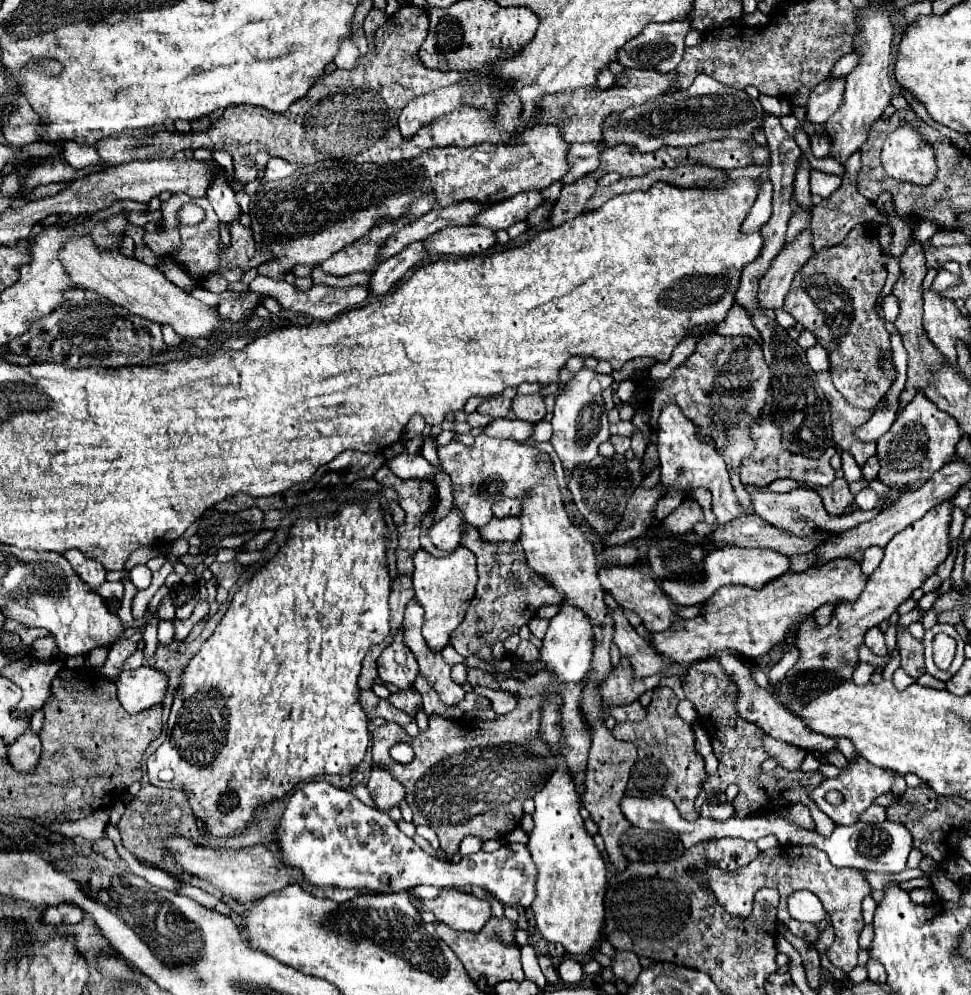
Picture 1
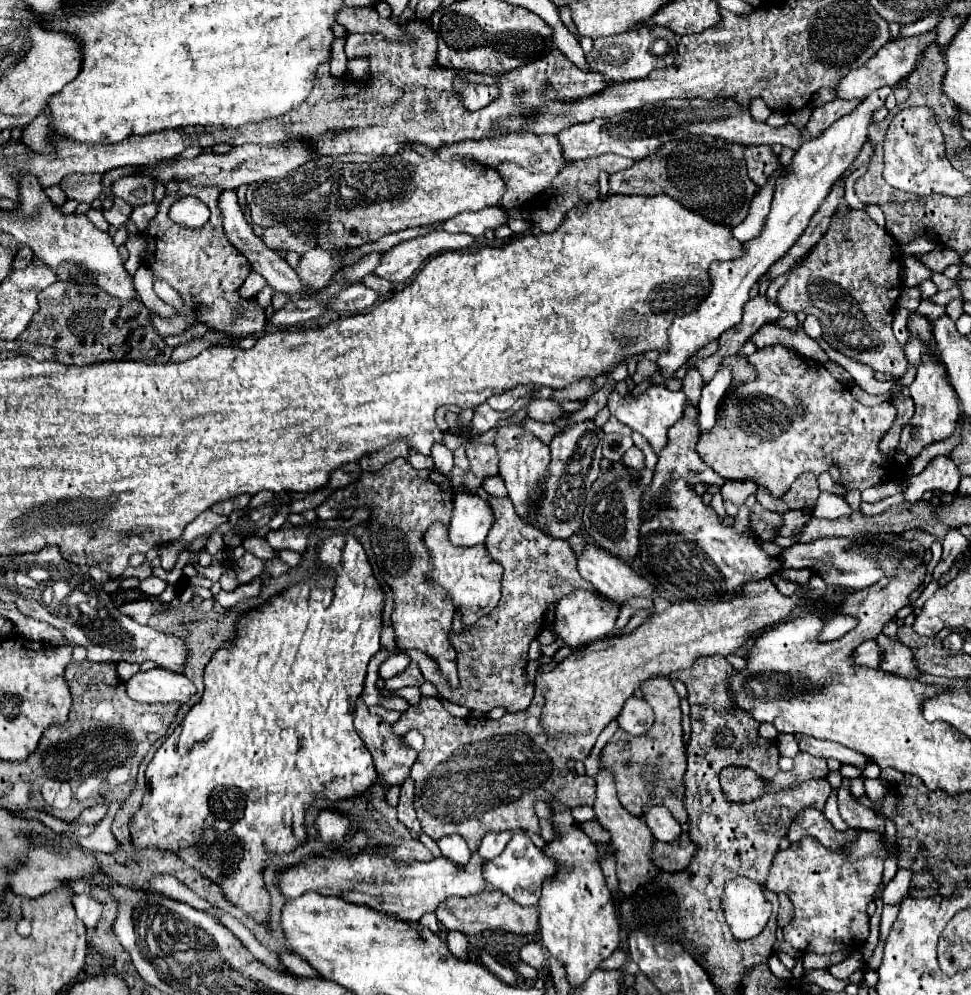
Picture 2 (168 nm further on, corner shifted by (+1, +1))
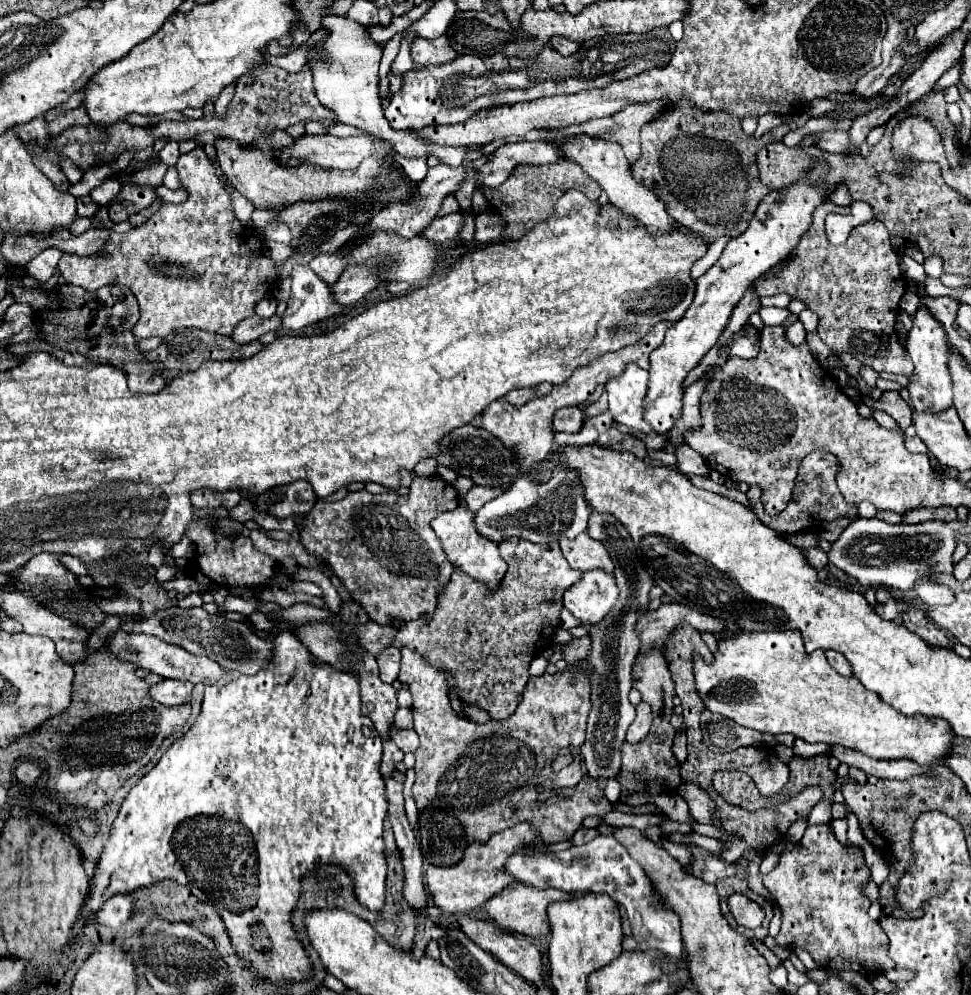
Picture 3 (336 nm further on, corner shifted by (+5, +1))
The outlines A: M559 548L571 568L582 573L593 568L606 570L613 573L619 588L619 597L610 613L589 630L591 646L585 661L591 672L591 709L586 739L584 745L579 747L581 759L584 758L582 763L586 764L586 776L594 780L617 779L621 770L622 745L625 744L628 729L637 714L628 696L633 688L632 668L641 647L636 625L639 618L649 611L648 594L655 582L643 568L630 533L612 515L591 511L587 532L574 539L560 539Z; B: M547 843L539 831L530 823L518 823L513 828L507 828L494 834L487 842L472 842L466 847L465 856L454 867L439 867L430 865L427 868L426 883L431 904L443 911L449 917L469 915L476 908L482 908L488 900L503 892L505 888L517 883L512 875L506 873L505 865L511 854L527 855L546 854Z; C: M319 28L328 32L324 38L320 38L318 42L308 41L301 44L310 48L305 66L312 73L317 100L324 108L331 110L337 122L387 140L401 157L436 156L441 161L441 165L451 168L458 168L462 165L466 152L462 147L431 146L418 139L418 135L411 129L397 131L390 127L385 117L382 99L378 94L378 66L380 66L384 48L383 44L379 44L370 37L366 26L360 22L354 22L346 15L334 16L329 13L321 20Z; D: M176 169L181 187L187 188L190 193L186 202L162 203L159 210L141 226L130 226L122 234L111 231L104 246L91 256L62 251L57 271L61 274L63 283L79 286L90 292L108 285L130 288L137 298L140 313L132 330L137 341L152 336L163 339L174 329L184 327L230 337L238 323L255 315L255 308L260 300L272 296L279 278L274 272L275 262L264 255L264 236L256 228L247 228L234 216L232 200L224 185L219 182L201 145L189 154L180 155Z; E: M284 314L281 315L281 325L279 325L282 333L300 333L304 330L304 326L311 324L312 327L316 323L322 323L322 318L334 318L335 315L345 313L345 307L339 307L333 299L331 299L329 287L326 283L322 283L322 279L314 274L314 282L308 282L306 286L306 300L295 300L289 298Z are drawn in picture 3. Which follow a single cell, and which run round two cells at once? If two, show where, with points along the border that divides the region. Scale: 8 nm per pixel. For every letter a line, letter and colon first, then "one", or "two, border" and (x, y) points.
A: two, border (586, 533), (598, 539), (604, 545), (613, 564), (613, 572)
B: one
C: one
D: one
E: one

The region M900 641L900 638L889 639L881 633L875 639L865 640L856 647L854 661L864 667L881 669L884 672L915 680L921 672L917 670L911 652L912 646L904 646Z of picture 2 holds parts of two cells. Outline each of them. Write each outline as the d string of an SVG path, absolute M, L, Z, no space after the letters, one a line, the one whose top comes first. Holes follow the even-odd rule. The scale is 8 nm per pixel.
M883 633L875 637L875 641L878 642L882 651L879 669L909 680L915 680L921 675L911 652L912 646L904 646L900 644L900 638L889 639Z
M869 639L859 644L854 651L854 661L858 665L879 669L882 651L875 639Z

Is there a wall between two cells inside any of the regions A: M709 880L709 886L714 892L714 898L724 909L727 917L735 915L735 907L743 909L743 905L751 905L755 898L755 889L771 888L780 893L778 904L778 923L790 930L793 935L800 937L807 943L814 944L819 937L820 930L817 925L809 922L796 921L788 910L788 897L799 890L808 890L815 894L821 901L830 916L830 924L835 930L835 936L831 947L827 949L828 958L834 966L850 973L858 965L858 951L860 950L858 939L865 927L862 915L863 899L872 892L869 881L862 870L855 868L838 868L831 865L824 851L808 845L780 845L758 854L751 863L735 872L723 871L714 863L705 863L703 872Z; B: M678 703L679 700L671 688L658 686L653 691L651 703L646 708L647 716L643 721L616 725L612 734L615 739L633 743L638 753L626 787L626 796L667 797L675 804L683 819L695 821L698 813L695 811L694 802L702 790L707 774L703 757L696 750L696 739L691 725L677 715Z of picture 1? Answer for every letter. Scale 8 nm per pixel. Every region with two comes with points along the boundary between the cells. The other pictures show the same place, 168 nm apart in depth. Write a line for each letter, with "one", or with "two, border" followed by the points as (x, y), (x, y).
A: one
B: one

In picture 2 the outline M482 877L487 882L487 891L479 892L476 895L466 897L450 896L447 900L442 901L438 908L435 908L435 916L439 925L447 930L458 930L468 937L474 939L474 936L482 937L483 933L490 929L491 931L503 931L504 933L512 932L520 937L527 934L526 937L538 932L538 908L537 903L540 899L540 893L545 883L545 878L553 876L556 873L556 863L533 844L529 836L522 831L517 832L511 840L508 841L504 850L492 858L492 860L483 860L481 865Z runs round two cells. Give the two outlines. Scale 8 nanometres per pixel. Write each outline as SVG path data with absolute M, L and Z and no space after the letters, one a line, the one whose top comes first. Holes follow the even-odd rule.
M520 831L508 841L504 850L496 858L483 860L481 870L488 888L504 892L506 897L523 907L537 907L545 878L556 873L556 863L546 857L542 850L533 844L529 836Z
M488 888L487 891L479 892L476 895L466 897L450 896L442 901L434 912L439 925L447 930L458 930L468 937L474 939L474 936L482 937L483 933L490 929L491 931L512 932L520 937L527 934L526 937L538 932L538 908L523 907L506 897L504 892L495 891Z

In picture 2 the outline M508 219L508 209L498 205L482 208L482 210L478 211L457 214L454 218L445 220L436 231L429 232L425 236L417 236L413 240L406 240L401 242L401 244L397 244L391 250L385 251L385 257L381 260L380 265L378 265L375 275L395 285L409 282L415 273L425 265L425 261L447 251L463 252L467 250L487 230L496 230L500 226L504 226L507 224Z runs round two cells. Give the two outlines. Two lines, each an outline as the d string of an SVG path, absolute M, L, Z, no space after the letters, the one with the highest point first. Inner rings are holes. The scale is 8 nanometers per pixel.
M494 206L482 208L478 211L457 214L450 220L445 220L441 229L452 233L466 233L476 238L482 237L487 230L496 230L507 224L509 219L508 209Z
M438 228L425 236L406 240L385 251L385 257L378 265L375 275L395 285L409 282L425 265L425 261L447 251L463 252L470 248L476 239L470 234L452 233Z

